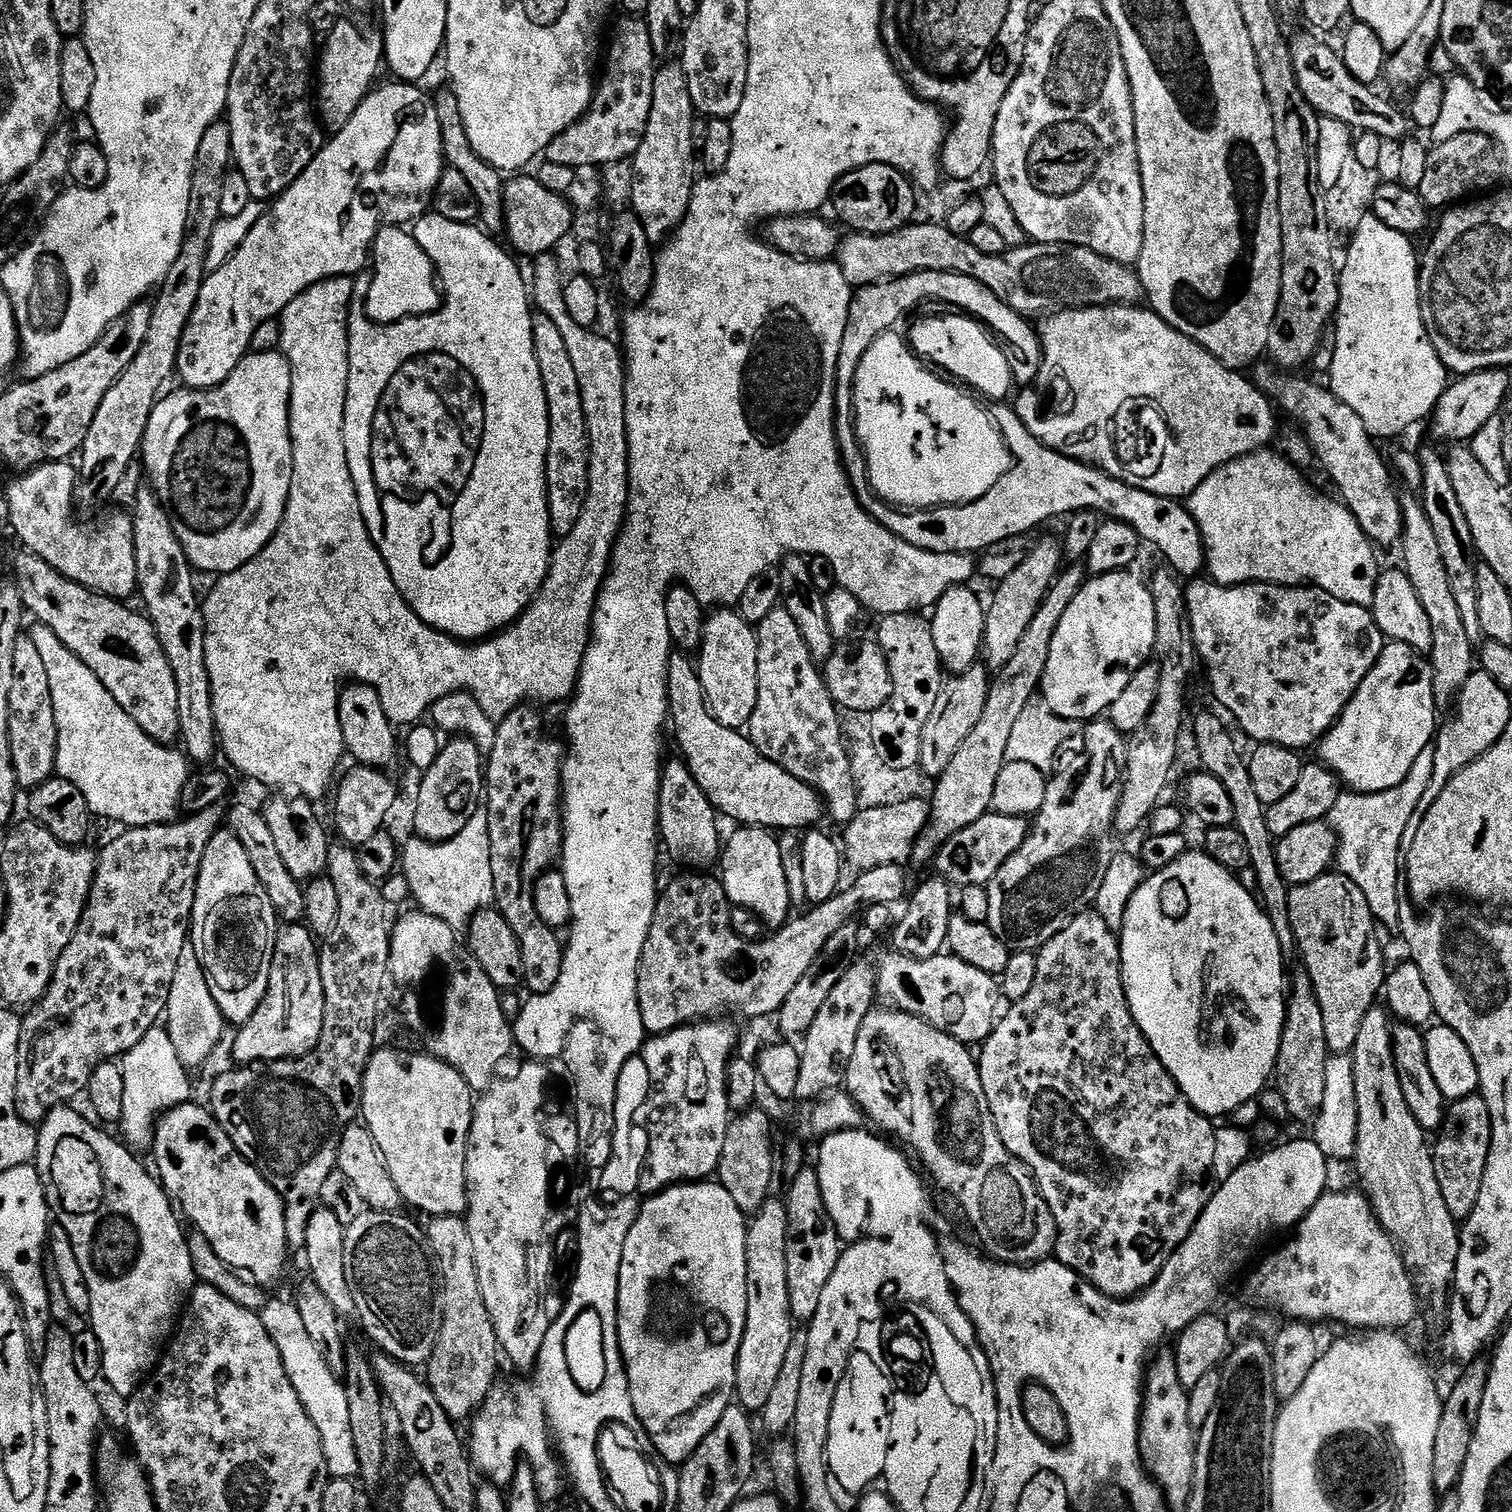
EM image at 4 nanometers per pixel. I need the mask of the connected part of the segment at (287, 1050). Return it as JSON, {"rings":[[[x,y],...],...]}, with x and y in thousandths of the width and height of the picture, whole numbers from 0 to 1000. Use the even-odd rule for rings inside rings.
{"rings":[[[188,610],[182,617],[177,644],[177,654],[175,662],[171,665],[165,679],[157,682],[159,683],[153,690],[153,698],[156,702],[192,701],[208,695],[212,688],[214,673],[212,628],[210,620],[200,610]]]}

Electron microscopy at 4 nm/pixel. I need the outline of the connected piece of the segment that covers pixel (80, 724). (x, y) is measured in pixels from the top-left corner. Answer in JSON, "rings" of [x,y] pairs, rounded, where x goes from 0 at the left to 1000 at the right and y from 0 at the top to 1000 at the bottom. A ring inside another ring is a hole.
{"rings":[[[22,412],[20,420],[26,435],[30,440],[30,448],[33,448],[33,462],[36,464],[36,478],[38,480],[38,496],[37,497],[36,513],[41,514],[44,517],[49,517],[52,522],[57,527],[62,540],[69,542],[75,542],[77,545],[82,545],[83,548],[99,548],[103,545],[112,545],[117,542],[119,534],[120,520],[123,520],[126,513],[126,505],[121,497],[116,494],[105,492],[99,488],[75,464],[75,462],[65,451],[62,443],[57,440],[45,428],[40,424],[30,413]]]}

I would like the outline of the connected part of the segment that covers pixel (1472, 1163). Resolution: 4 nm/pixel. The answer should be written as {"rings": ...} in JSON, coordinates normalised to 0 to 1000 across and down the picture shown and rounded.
{"rings":[[[974,724],[960,728],[957,731],[952,751],[952,755],[948,757],[951,784],[954,784],[954,792],[956,792],[960,805],[964,808],[968,808],[975,800],[975,795],[978,795],[978,787],[987,757],[987,743],[980,726]]]}

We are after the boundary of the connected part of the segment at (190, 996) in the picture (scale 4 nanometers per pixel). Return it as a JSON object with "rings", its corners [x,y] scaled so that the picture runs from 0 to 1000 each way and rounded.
{"rings":[[[126,626],[122,626],[118,634],[118,639],[115,641],[115,649],[112,652],[110,667],[110,679],[112,689],[115,689],[115,694],[118,694],[118,700],[120,700],[122,706],[125,708],[134,706],[148,685],[148,671],[139,657],[139,652]]]}

